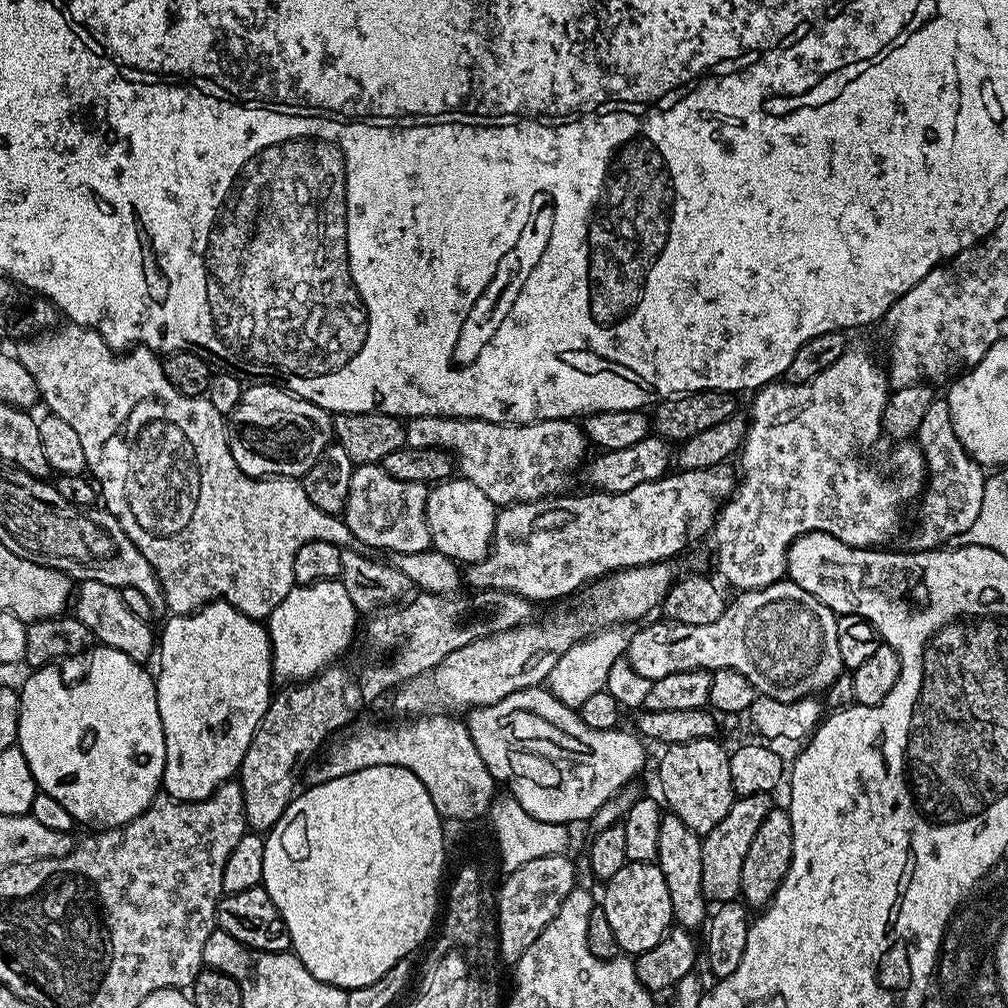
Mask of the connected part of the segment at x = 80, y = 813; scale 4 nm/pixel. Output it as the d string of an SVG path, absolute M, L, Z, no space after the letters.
M96 646L91 649L88 660L88 673L80 678L80 688L75 688L72 684L72 692L64 692L60 688L65 677L59 672L59 667L45 666L29 671L28 681L24 684L24 689L19 689L20 715L18 716L18 728L15 743L19 745L22 754L25 755L26 762L33 778L36 779L36 787L41 792L50 794L50 798L55 798L57 802L62 802L66 810L71 814L73 821L84 824L93 824L93 829L103 830L106 828L119 828L120 825L130 822L138 814L142 814L152 805L152 799L161 791L164 779L164 763L166 762L166 742L164 741L164 731L162 730L162 718L158 714L158 698L156 697L156 682L153 673L148 673L144 669L145 665L141 661L130 658L122 654L122 650Z

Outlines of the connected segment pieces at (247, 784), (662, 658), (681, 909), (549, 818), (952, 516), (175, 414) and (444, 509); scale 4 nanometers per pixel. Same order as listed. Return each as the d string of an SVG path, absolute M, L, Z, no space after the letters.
M476 590L471 594L473 596L464 596L465 594L439 596L433 592L420 592L399 606L392 606L375 613L369 619L372 621L365 628L363 625L362 639L359 641L360 649L358 649L359 644L355 649L356 660L360 664L352 664L349 668L329 666L317 676L310 677L309 680L281 687L284 689L281 692L279 689L273 695L266 714L254 730L254 738L250 738L250 746L242 758L238 773L238 783L244 803L244 819L249 829L264 834L276 825L278 818L282 818L288 803L292 801L293 796L297 795L296 779L299 776L301 779L306 765L313 759L311 756L325 747L324 739L339 728L347 729L353 723L351 720L367 704L374 703L383 692L391 693L397 686L413 680L418 674L440 664L442 658L458 650L458 646L473 644L478 638L493 636L496 632L505 632L520 624L529 623L533 619L533 601L526 599L525 596L499 590Z
M787 578L765 588L749 588L737 596L740 597L729 603L722 618L718 618L718 622L710 622L710 626L659 622L637 627L626 653L627 660L638 674L650 681L666 678L666 674L671 672L695 668L738 670L738 674L743 674L756 687L759 695L778 698L782 702L816 696L841 679L840 672L845 671L845 666L842 653L838 650L837 615L830 610L830 606L818 602L814 594L806 594L802 586Z
M665 811L658 826L658 854L654 863L660 867L660 873L666 878L666 894L670 916L679 927L700 930L705 927L710 915L710 902L702 894L702 846L701 836L682 818Z
M537 686L518 690L502 702L494 702L485 708L473 708L467 713L466 723L486 770L498 782L508 783L511 799L517 800L538 822L575 825L575 820L591 821L604 803L612 799L628 782L635 778L644 764L644 745L635 731L620 732L619 727L594 730L582 722L579 711L563 704L547 687Z
M932 399L926 415L922 417L922 426L916 431L915 439L924 454L927 491L918 500L920 525L916 528L916 537L913 538L911 547L916 550L931 550L941 547L974 526L974 518L978 518L978 510L982 510L986 472L968 455L962 442L958 442L947 399Z
M71 322L65 323L63 326L65 328L57 327L55 330L33 335L28 338L32 340L26 341L20 349L15 349L14 355L17 360L22 362L22 366L26 366L26 370L30 370L30 378L34 378L42 404L44 400L46 406L44 408L49 413L62 418L78 434L88 464L87 471L90 473L91 479L98 485L102 504L104 500L103 507L120 523L122 530L126 530L130 542L134 542L134 546L138 546L138 550L144 555L146 562L150 562L150 566L156 571L156 576L160 579L162 600L165 605L168 603L169 609L167 611L169 613L186 616L188 613L204 607L205 604L211 604L214 600L224 600L250 618L261 622L267 621L274 606L278 606L278 602L282 602L282 598L286 598L286 594L290 594L290 590L296 584L294 554L298 554L298 550L302 550L302 546L306 546L306 542L325 540L331 544L337 544L342 550L357 543L355 534L343 518L331 516L318 510L318 506L314 506L314 502L310 502L310 498L306 498L306 490L299 479L282 476L261 478L246 475L238 466L238 462L234 462L234 454L230 454L225 413L214 410L212 403L204 396L187 396L174 390L174 386L170 386L170 382L166 378L164 365L157 353L151 352L146 347L136 346L121 354L117 349L107 344L101 338L100 333L92 328L83 328Z
M449 478L435 485L429 491L428 501L426 502L426 518L430 526L432 548L437 552L446 554L461 565L467 566L469 564L476 564L479 560L486 559L489 552L492 551L492 535L494 534L498 508L497 505L490 502L490 498L486 498L486 494L482 494L482 490L478 490L478 486L472 484L471 479L456 479Z

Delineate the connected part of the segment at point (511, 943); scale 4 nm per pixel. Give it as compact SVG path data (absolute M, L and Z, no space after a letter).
M550 854L546 858L534 858L507 873L508 877L500 888L500 897L496 900L496 934L494 934L498 941L498 956L503 963L504 960L508 966L515 966L518 963L522 954L526 954L526 950L534 946L534 938L538 938L538 934L546 930L554 914L558 914L558 906L562 906L566 894L570 894L570 890L577 887L576 868L572 865L570 857L568 854Z

